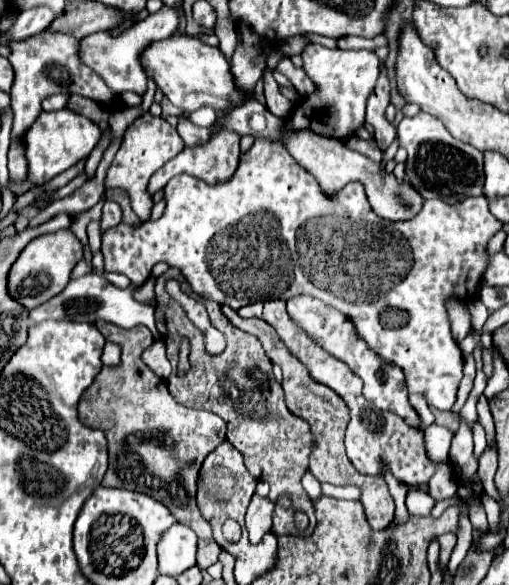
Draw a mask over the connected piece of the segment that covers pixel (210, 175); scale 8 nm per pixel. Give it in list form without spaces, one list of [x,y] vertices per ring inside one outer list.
[[[220,131],[216,133],[206,145],[202,147],[184,147],[182,153],[176,155],[176,159],[168,161],[156,175],[152,175],[150,185],[148,185],[148,195],[154,195],[156,191],[160,191],[174,175],[186,173],[192,177],[198,177],[202,181],[206,181],[208,185],[216,185],[216,183],[226,183],[230,181],[230,177],[234,175],[236,167],[238,167],[238,159],[240,159],[240,149],[238,149],[238,141],[240,137],[232,131]]]

